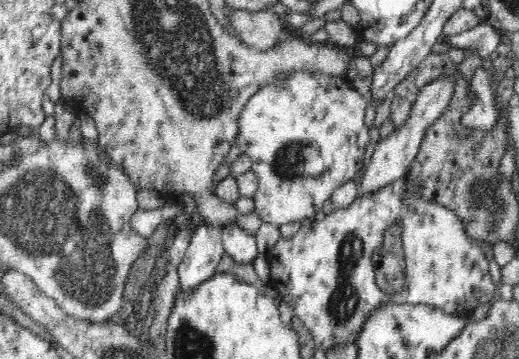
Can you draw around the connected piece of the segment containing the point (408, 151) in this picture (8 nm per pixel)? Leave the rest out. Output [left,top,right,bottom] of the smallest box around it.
[359,74,455,196]

